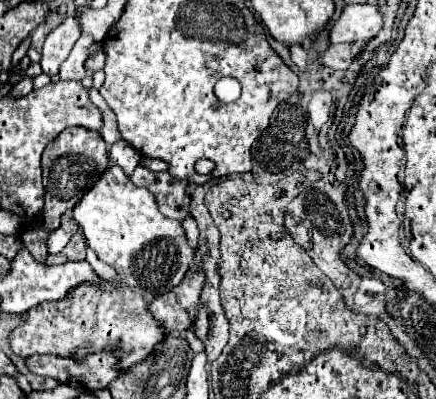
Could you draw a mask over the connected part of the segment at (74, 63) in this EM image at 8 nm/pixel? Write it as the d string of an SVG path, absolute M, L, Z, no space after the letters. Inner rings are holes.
M81 35L81 37L77 39L77 43L73 45L69 57L67 57L67 59L61 63L61 67L59 67L59 77L61 77L61 79L77 79L77 81L81 81L81 79L85 77L85 67L83 67L83 63L85 63L85 59L87 59L87 55L89 55L89 47L91 47L93 43L95 43L95 41L93 41L89 35Z

